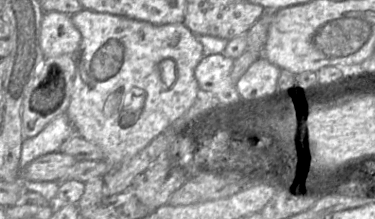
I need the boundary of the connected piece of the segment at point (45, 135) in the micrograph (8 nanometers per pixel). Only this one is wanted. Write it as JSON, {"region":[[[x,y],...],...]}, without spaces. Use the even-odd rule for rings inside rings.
{"region":[[[66,114],[55,117],[36,136],[23,140],[20,170],[42,155],[59,151],[63,142],[74,134],[75,129]]]}

